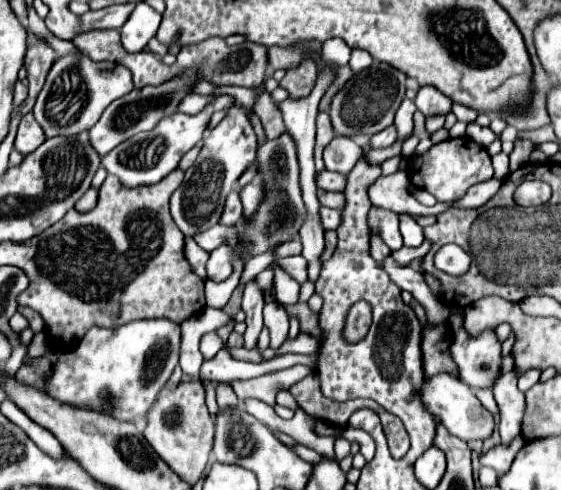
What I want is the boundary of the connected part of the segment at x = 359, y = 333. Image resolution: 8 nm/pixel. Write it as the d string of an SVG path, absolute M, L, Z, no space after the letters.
M358 301L348 309L346 323L344 323L344 339L348 343L356 343L368 333L368 327L372 323L372 309L368 303Z

